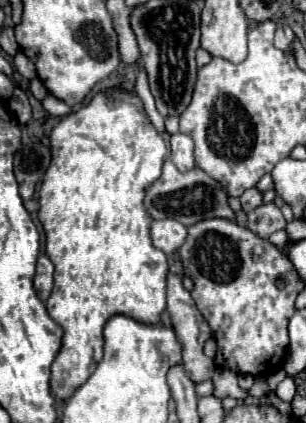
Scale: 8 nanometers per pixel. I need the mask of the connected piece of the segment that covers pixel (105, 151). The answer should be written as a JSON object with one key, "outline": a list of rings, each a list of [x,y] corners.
{"outline":[[[99,91],[75,113],[65,115],[49,135],[51,165],[39,191],[39,221],[45,229],[45,251],[55,265],[55,289],[47,299],[47,313],[65,331],[63,347],[51,367],[51,389],[55,397],[67,399],[81,387],[103,359],[103,327],[115,313],[129,315],[143,323],[159,323],[165,311],[167,255],[151,243],[151,223],[143,203],[147,189],[161,177],[167,145],[153,127],[133,91],[107,95]]]}

